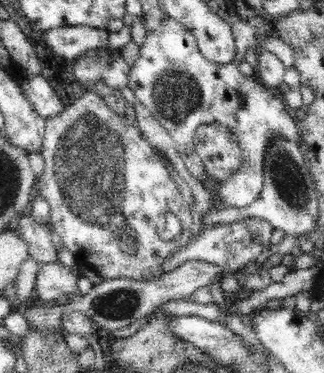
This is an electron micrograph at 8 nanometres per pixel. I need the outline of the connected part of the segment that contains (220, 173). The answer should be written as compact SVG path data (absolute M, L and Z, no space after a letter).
M218 122L201 124L193 142L204 163L206 175L210 177L226 180L242 166L242 147L228 125Z

